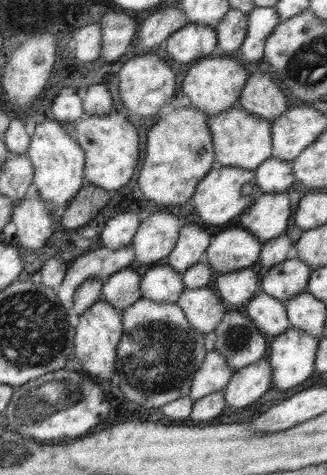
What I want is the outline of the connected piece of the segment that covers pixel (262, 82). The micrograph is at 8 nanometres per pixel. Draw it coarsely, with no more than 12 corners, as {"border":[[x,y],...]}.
{"border":[[270,74],[249,75],[238,106],[272,122],[289,107]]}

